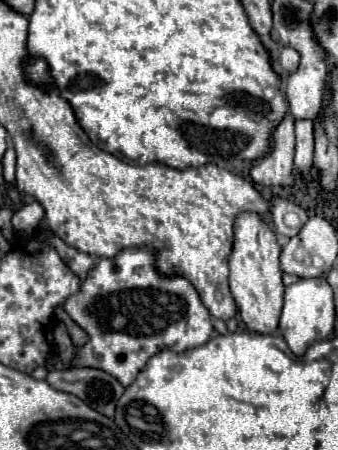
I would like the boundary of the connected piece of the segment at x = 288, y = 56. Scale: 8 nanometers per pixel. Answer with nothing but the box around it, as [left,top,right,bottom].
[279,48,299,72]

